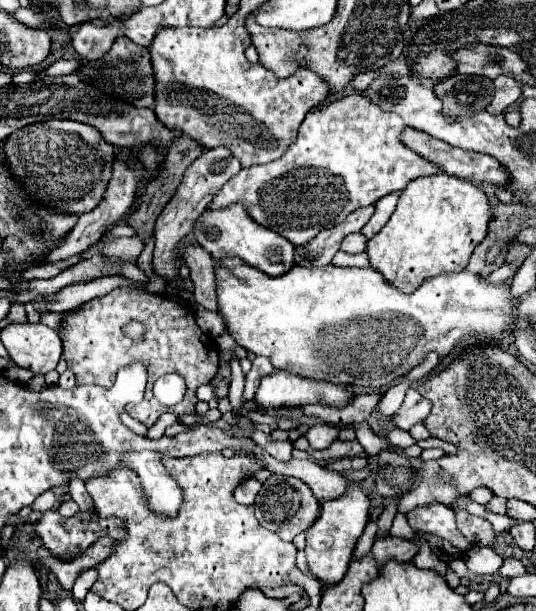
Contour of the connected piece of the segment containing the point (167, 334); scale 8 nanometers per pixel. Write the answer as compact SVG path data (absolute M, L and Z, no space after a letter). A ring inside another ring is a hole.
M111 290L107 296L93 298L81 304L77 310L69 312L63 322L59 336L63 340L63 358L67 360L67 368L75 374L77 384L95 384L103 388L113 386L113 376L119 368L141 362L147 368L147 400L139 404L127 404L125 411L131 418L143 422L145 426L153 426L161 414L193 414L195 412L195 390L201 384L213 380L219 370L219 350L215 340L205 334L193 318L193 312L165 296L147 294L139 290ZM139 320L145 324L147 334L141 340L131 340L121 330L127 322ZM175 372L187 384L187 394L177 406L163 406L153 396L153 384L159 376Z

